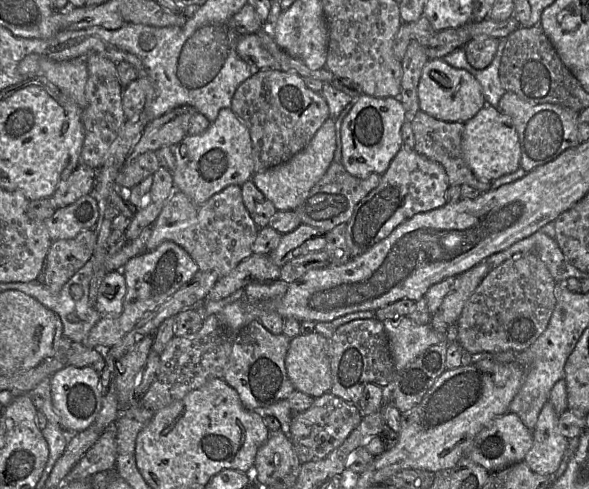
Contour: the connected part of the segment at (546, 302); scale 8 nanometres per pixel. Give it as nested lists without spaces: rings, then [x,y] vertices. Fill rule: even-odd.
[[[527,253],[491,269],[465,303],[457,321],[457,341],[470,354],[522,352],[546,329],[555,306],[556,281],[544,262]]]

